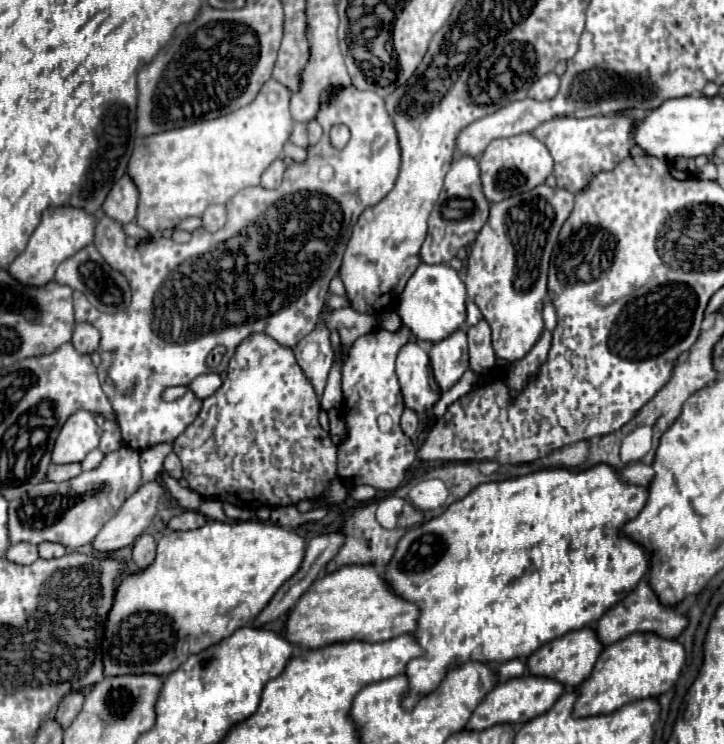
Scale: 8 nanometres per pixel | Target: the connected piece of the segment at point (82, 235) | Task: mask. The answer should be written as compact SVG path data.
M48 208L42 214L42 220L34 234L28 240L26 250L8 266L8 272L18 282L24 282L24 286L44 286L54 280L56 268L70 256L74 256L78 250L88 246L94 240L94 224L96 218L84 210L78 208Z

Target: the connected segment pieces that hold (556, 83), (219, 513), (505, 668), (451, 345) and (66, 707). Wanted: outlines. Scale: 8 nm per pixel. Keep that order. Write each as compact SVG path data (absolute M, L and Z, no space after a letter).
M550 72L532 84L532 88L528 90L528 96L534 100L550 100L556 96L558 88L560 88L560 78L554 72Z
M202 500L202 504L200 504L198 510L200 510L206 518L210 518L210 520L220 520L220 522L230 522L230 524L232 524L232 520L224 514L222 504L220 504L218 500Z
M512 660L512 662L502 662L498 668L496 668L498 676L502 680L508 680L508 678L516 678L516 676L524 676L528 672L526 668L526 662L524 660Z
M456 330L448 338L434 342L430 348L430 364L440 390L446 392L468 370L466 332Z
M70 692L68 696L64 696L56 712L56 722L60 722L62 728L68 728L82 710L82 704L84 704L84 692Z

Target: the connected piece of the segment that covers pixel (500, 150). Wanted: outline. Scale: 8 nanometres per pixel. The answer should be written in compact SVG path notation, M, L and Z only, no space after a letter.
M518 134L512 138L500 138L490 142L478 162L482 192L492 204L516 194L524 194L538 184L544 184L544 180L552 174L552 158L548 154L548 148L542 142L536 142L532 134Z

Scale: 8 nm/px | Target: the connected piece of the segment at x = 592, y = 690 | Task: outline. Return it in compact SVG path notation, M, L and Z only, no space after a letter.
M630 634L628 638L606 646L592 670L592 676L578 686L580 698L576 700L574 716L612 714L624 704L660 696L678 682L684 664L686 650L678 640L660 638L658 634Z

